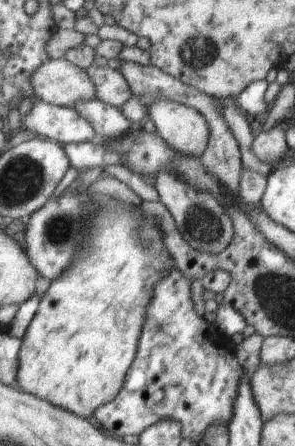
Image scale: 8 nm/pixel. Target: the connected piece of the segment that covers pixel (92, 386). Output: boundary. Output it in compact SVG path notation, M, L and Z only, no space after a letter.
M104 194L96 195L89 223L90 231L74 265L51 282L39 301L35 319L22 339L16 377L16 387L21 391L82 418L95 415L101 406L110 404L124 389L128 371L136 361L144 321L158 291L157 285L175 266L164 242L164 228L144 211L143 201L136 206Z

